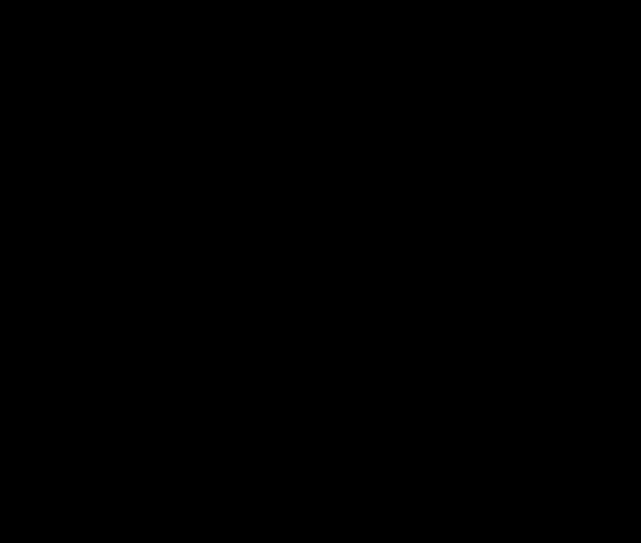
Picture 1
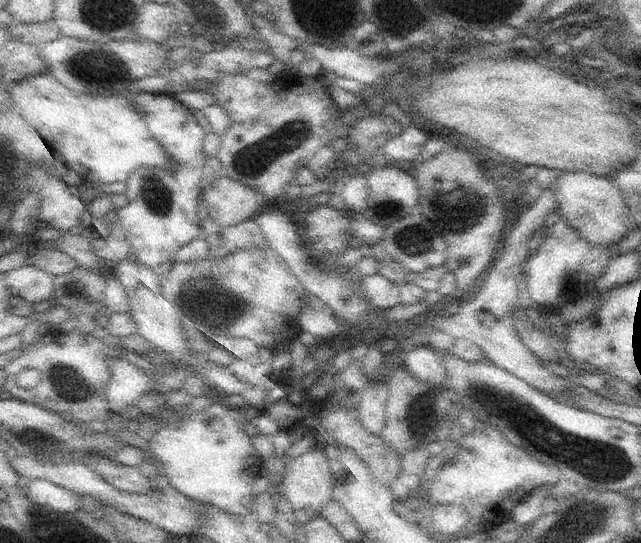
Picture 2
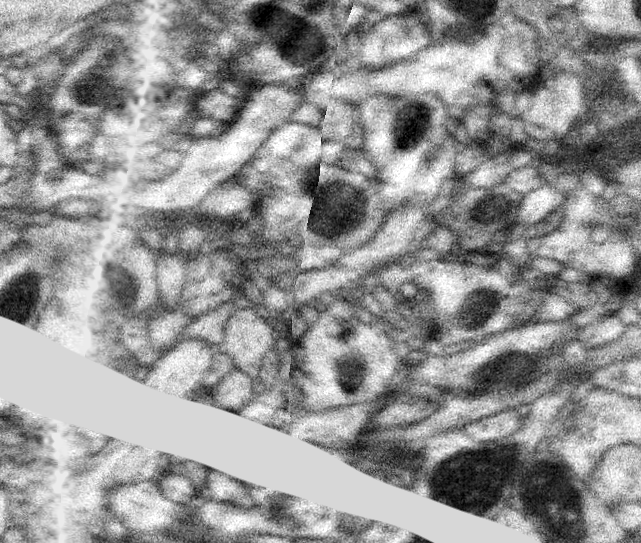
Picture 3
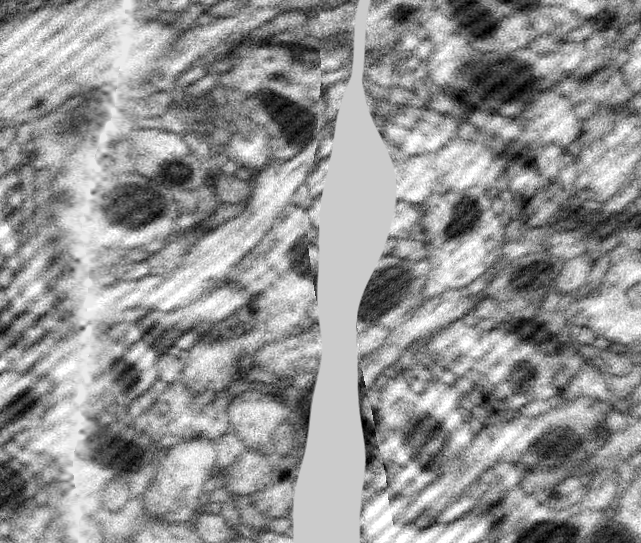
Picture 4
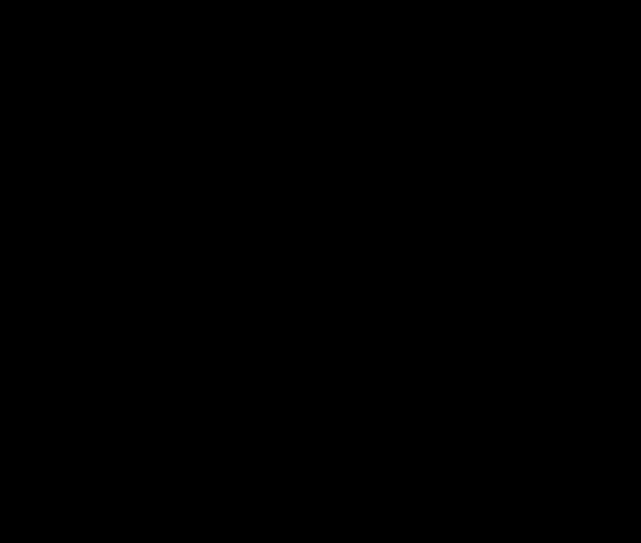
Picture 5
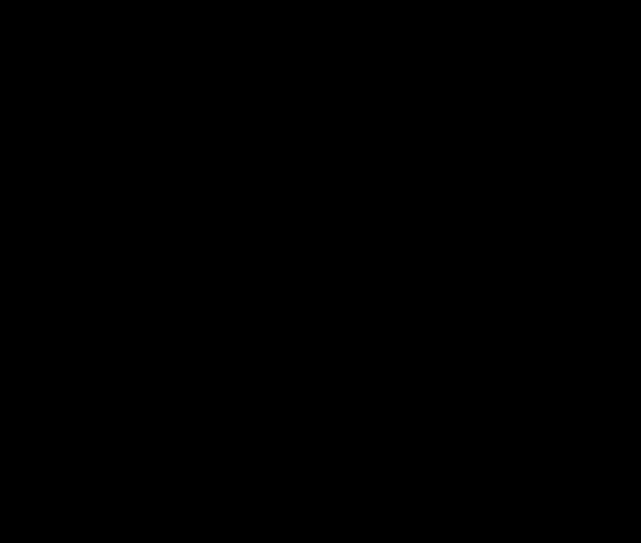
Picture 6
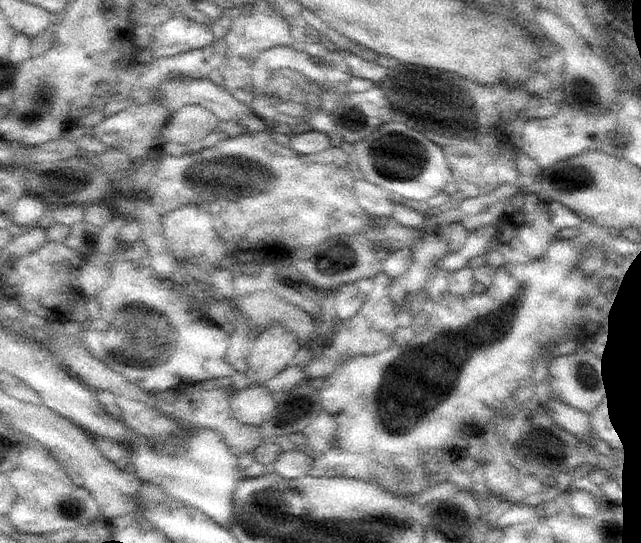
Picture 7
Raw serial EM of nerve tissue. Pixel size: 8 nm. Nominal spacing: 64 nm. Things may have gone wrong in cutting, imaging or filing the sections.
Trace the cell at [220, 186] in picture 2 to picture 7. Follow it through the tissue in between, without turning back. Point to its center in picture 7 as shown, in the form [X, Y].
[190, 124]

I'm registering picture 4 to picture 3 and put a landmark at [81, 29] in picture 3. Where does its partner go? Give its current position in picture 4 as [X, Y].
[88, 99]

